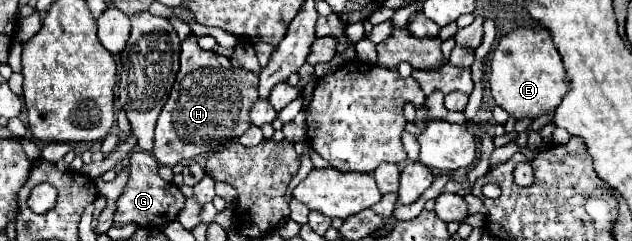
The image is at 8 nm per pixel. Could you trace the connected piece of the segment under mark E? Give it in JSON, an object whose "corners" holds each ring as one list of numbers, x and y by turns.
{"corners":[[519,27,501,37,491,57,489,85,495,103,515,119,525,115,535,119,543,113,555,111,567,93,567,83,561,55,553,45,551,33,543,27]]}

